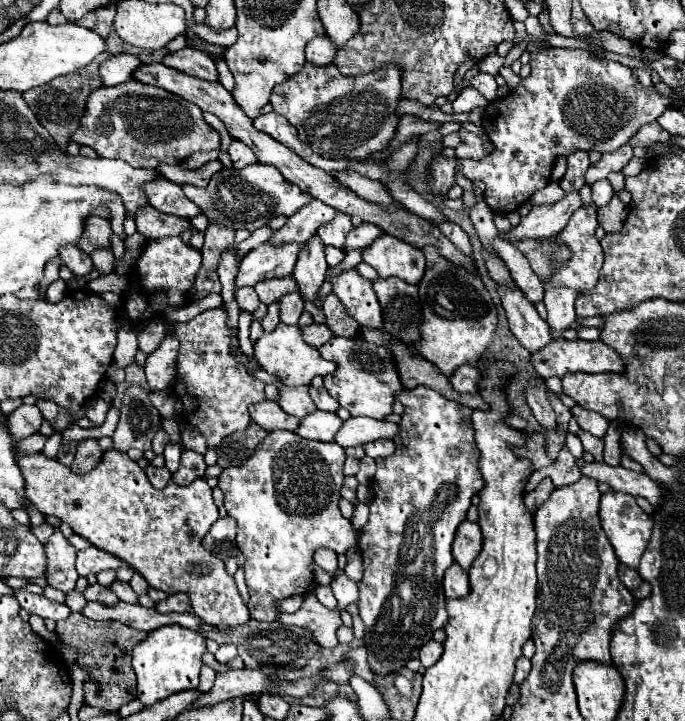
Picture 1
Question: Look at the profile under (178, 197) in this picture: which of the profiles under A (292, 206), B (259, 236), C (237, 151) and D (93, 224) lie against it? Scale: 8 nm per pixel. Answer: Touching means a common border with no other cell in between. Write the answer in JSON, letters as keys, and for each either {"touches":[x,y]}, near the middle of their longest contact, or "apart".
{"A":{"touches":[192,201]},"B":"apart","C":"apart","D":"apart"}

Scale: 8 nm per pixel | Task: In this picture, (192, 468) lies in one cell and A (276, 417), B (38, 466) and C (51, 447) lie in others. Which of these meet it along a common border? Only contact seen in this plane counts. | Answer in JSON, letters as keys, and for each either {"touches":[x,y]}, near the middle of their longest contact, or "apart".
{"A":"apart","B":{"touches":[188,484]},"C":"apart"}

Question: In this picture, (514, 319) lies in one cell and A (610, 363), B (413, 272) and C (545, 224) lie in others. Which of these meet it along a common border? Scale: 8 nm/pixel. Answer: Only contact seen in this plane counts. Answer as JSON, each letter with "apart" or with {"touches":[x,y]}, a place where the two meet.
{"A":{"touches":[542,348]},"B":"apart","C":"apart"}

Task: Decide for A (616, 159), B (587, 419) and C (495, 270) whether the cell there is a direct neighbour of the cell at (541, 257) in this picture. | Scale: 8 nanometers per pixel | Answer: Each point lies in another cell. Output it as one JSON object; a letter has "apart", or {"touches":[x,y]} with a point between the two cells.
{"A":"apart","B":"apart","C":"apart"}

